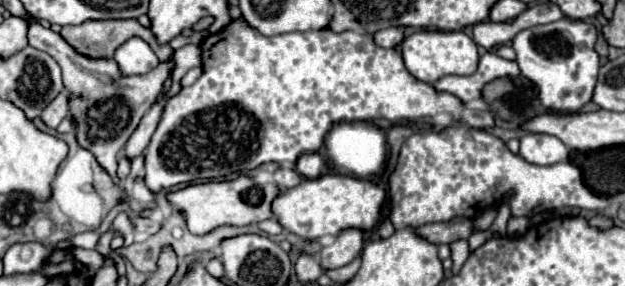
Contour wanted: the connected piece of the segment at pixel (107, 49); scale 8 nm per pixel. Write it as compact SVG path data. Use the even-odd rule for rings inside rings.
M137 19L85 21L81 25L65 25L61 35L69 41L69 45L89 57L113 57L115 49L135 35L153 43L153 33L141 27Z

